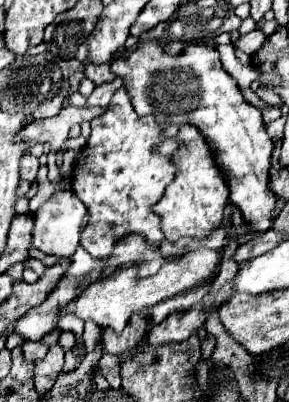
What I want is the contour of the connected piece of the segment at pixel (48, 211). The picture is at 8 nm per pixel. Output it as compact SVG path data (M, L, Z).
M72 190L56 192L46 204L42 204L34 214L34 232L32 232L32 246L44 254L52 254L58 258L68 258L80 246L82 234L82 218L86 214L86 206L82 200L76 198Z

